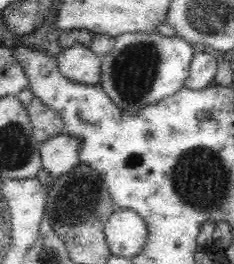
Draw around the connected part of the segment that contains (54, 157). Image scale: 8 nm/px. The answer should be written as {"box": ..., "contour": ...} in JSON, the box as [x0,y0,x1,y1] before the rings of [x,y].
{"box":[40,134,79,179],"contour":[[[65,134],[48,138],[40,144],[41,169],[53,179],[74,169],[78,161],[79,141]]]}

